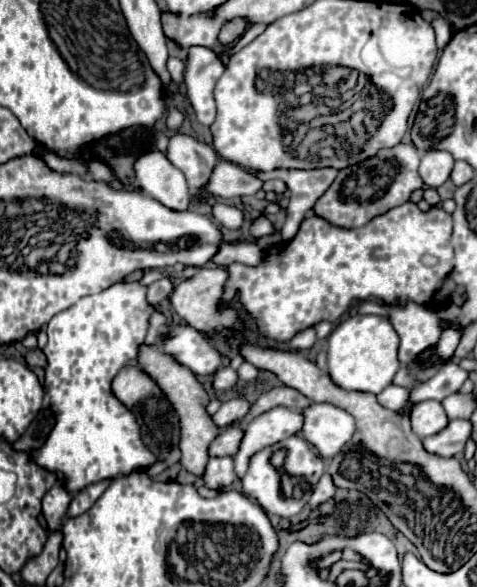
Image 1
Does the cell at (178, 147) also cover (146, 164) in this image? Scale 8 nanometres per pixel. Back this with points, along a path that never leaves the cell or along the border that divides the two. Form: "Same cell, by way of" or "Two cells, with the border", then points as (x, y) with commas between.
Two cells, with the border (166, 153), (167, 159), (185, 175), (185, 179), (192, 192)

